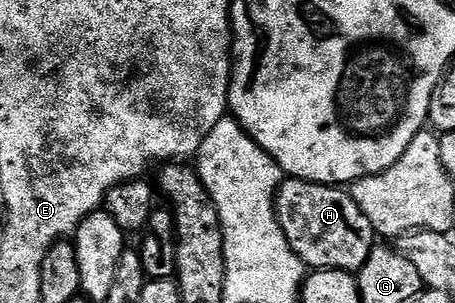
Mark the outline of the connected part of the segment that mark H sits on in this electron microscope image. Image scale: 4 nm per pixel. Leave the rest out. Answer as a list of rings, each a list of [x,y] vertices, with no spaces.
[[[286,178],[278,188],[276,205],[278,225],[282,227],[282,233],[288,238],[292,250],[302,259],[307,269],[335,268],[357,273],[364,262],[368,262],[368,254],[376,246],[376,233],[372,222],[364,218],[364,210],[356,206],[345,187]]]

